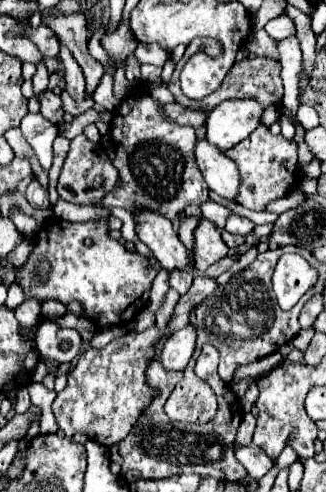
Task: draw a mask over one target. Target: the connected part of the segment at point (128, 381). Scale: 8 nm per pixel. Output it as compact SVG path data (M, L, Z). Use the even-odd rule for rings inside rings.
M196 277L188 293L180 297L180 301L174 307L174 315L166 329L158 329L152 325L150 329L142 333L126 333L120 339L114 339L104 349L92 349L80 353L76 367L68 375L68 385L64 391L58 393L58 397L52 403L52 413L58 421L58 427L64 431L64 435L84 433L96 443L102 443L104 447L112 447L116 441L122 441L132 425L138 421L138 417L146 411L146 407L156 397L156 391L146 383L146 369L156 355L156 343L182 327L188 325L190 311L204 301L212 291L216 289L216 281Z

